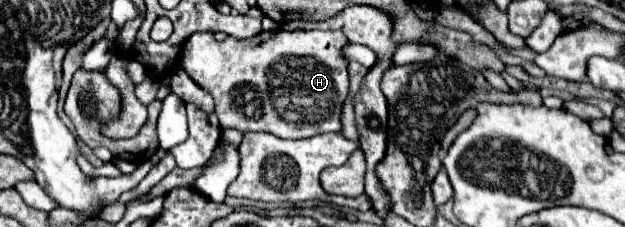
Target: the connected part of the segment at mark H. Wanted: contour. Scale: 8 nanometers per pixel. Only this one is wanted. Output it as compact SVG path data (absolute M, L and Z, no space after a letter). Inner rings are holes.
M278 29L240 41L216 41L212 31L204 31L188 37L182 63L188 77L212 95L220 127L306 139L340 131L340 107L348 95L348 63L340 53L344 43L342 31ZM284 79L290 79L290 115L284 115Z

